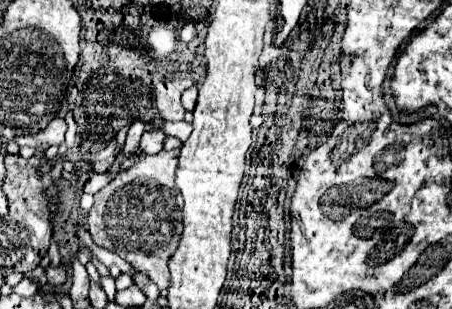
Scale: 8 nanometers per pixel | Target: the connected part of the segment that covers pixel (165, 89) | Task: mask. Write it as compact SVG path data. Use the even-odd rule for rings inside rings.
M179 79L179 81L167 81L159 83L155 87L155 105L159 113L165 118L172 121L182 121L185 115L185 109L181 105L181 93L193 85L191 79Z

